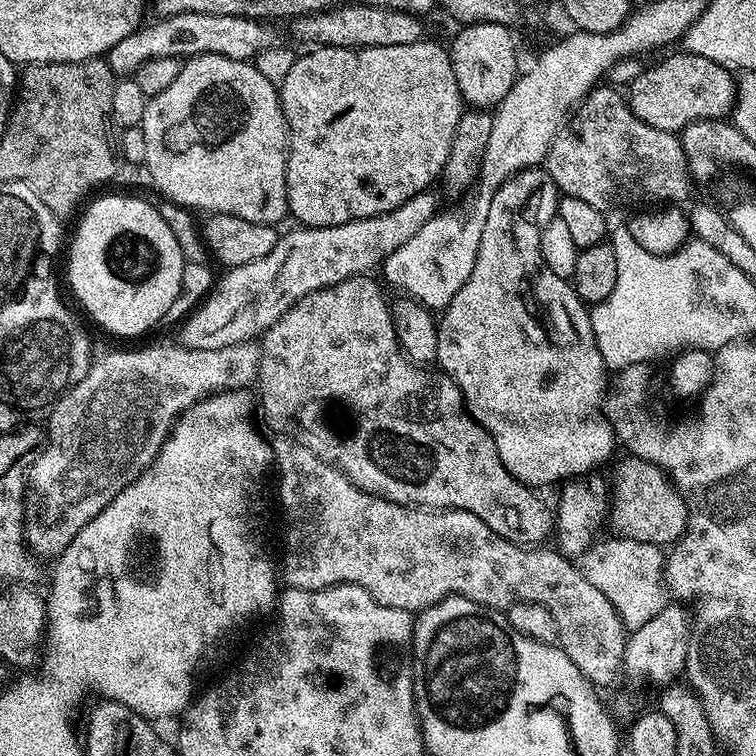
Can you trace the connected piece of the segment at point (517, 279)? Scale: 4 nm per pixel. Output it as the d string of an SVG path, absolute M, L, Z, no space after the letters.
M547 167L527 168L514 173L506 182L502 182L502 186L490 202L490 214L487 215L486 224L483 227L481 245L478 246L473 273L466 279L462 288L454 294L454 298L447 308L443 310L436 330L437 356L435 363L438 365L439 371L446 373L460 387L472 419L477 420L490 434L490 438L498 450L498 458L502 458L502 466L506 466L506 470L510 470L510 474L514 478L518 478L518 482L529 486L552 484L555 480L562 482L567 478L578 478L589 473L586 471L602 463L611 454L612 436L614 440L614 429L602 411L606 393L610 387L610 372L604 367L604 359L592 333L589 305L580 299L571 283L566 282L565 277L554 274L554 270L550 270L550 266L546 266L546 262L542 258L540 229L545 228L552 221L552 217L557 215L557 212L558 189L556 183L550 178Z

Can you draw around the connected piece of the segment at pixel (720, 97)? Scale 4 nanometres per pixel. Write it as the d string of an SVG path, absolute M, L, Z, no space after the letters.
M677 50L669 60L653 68L645 67L639 76L635 76L627 85L626 99L632 113L648 126L654 126L654 130L679 134L696 120L725 119L736 103L737 83L737 77L718 62Z

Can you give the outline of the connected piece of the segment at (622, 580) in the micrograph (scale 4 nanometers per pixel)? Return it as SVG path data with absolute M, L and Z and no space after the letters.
M623 538L611 539L597 539L584 553L583 574L591 584L598 586L598 590L602 590L602 594L606 594L606 598L610 598L625 629L646 626L646 622L650 622L650 618L654 618L654 614L658 614L658 610L662 610L670 600L664 587L665 553L658 544Z

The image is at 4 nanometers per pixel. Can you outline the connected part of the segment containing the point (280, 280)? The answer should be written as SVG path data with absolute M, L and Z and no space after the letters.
M425 190L414 194L414 198L410 198L406 202L402 202L402 206L398 206L394 210L384 212L380 216L371 216L370 218L362 218L361 220L351 220L345 224L335 224L329 228L309 228L307 226L296 226L293 232L288 232L279 237L274 246L274 250L270 250L270 254L266 254L266 258L258 258L258 262L246 262L246 266L238 266L237 268L227 269L223 274L224 277L217 279L213 283L212 291L209 292L206 299L202 301L197 308L194 309L191 316L187 320L183 321L179 325L178 331L180 331L180 337L178 337L179 343L185 348L193 348L194 350L222 350L226 346L234 346L235 344L246 344L255 341L257 338L263 337L265 329L274 324L290 308L297 304L302 298L306 298L306 294L310 294L314 290L322 290L323 288L329 288L334 286L338 282L342 282L346 278L351 276L363 276L371 273L372 267L383 265L384 260L388 255L392 254L394 250L398 250L404 242L409 241L415 233L418 232L426 224L430 222L432 216L438 212L438 206L436 206L436 196L432 193L432 190Z

